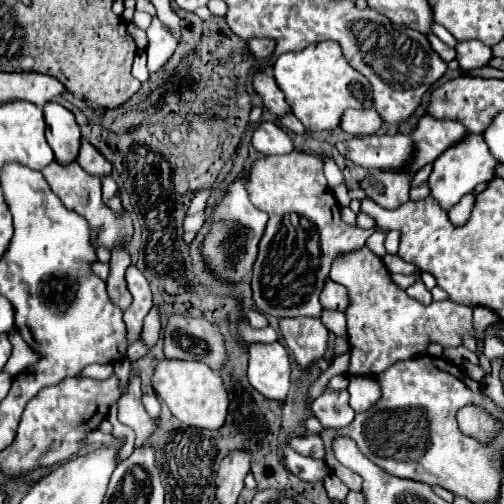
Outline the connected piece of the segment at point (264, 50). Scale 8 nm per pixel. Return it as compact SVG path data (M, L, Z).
M248 39L246 43L248 43L248 49L252 51L252 55L258 59L266 59L272 55L272 49L274 49L272 39Z

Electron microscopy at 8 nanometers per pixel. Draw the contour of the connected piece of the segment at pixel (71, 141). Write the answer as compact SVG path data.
M50 101L42 107L46 117L46 139L54 151L56 161L66 165L78 157L80 149L80 127L74 115L56 101Z

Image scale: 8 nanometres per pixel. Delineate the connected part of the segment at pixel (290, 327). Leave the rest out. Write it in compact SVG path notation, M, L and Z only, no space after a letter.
M318 317L280 319L280 333L284 337L284 343L294 353L296 363L302 367L310 367L326 353L328 329Z

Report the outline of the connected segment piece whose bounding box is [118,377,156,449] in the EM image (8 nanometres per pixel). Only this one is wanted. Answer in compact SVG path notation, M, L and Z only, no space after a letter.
M140 377L130 381L128 391L118 401L118 421L132 427L136 434L135 449L142 447L146 439L156 431L154 419L146 413L142 405L142 391L140 391Z

